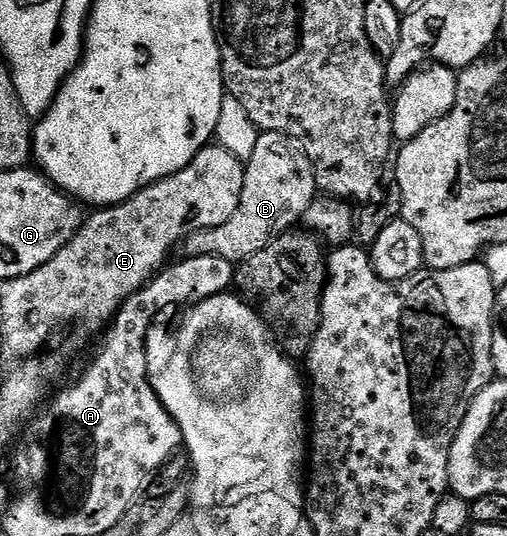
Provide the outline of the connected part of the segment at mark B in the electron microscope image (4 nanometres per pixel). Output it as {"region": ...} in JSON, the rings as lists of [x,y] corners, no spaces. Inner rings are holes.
{"region":[[[264,131],[258,136],[252,156],[246,159],[243,168],[241,205],[237,213],[233,213],[225,225],[195,231],[183,240],[181,251],[186,258],[212,255],[225,257],[225,261],[238,265],[242,259],[265,249],[278,235],[288,234],[298,224],[295,222],[306,216],[317,198],[316,172],[302,150],[291,146],[295,146],[292,140],[281,133]]]}

